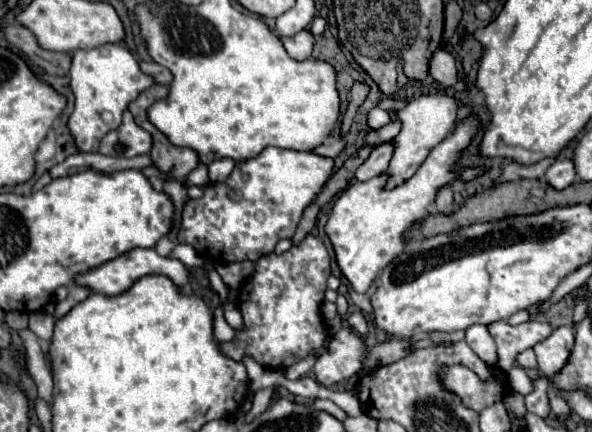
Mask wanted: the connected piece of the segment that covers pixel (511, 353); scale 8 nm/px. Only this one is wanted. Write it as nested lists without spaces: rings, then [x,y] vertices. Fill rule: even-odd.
[[[536,320],[518,326],[510,326],[508,322],[492,322],[488,326],[488,332],[498,348],[498,366],[508,372],[514,366],[516,354],[548,338],[552,326],[548,322],[536,322]]]

